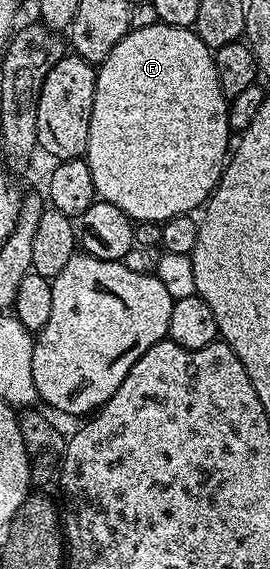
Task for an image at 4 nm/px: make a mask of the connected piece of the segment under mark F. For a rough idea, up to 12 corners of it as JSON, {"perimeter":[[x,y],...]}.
{"perimeter":[[197,31],[96,67],[97,198],[161,225],[214,194],[228,97]]}

